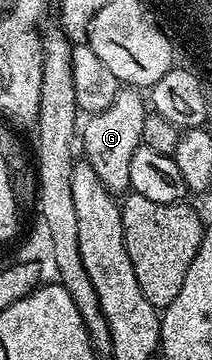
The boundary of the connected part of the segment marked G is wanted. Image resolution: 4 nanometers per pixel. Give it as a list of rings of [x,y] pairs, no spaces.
[[[134,87],[120,88],[113,103],[109,104],[104,110],[99,113],[90,114],[86,118],[87,126],[82,126],[81,129],[81,153],[83,145],[83,153],[86,164],[93,167],[93,171],[97,171],[99,181],[113,195],[123,195],[130,190],[129,183],[129,159],[133,159],[133,151],[137,151],[143,139],[143,128],[145,127],[145,119],[149,112],[148,102],[145,100],[144,94]]]

